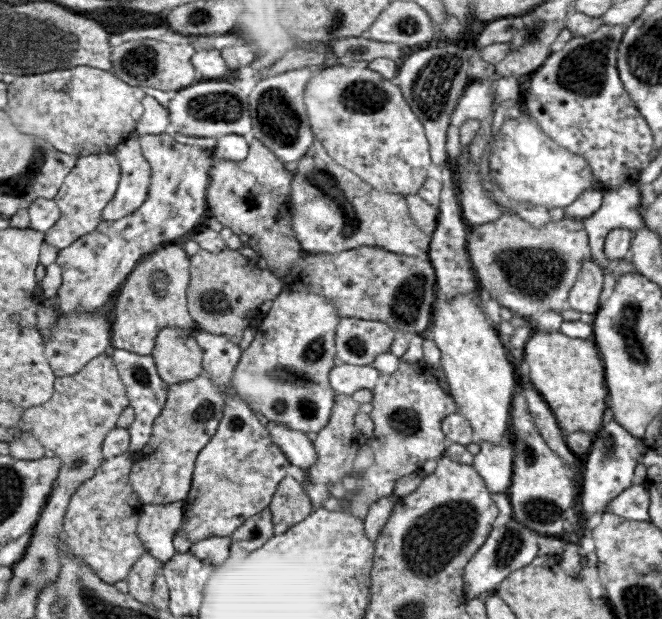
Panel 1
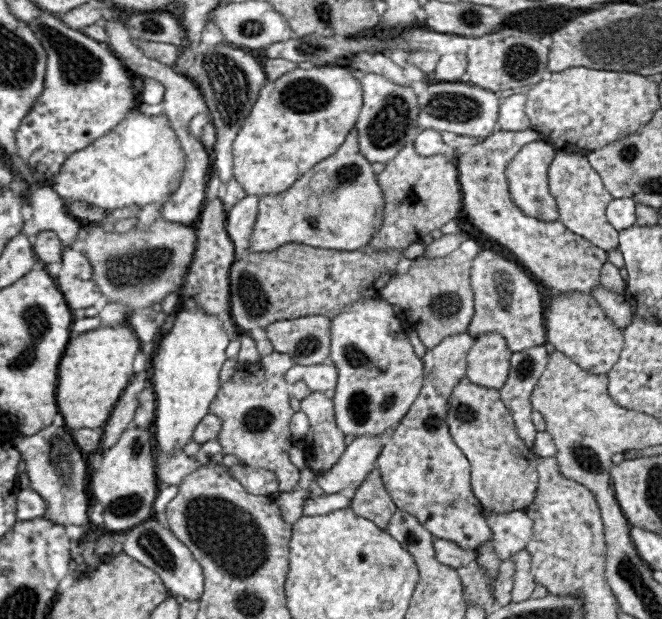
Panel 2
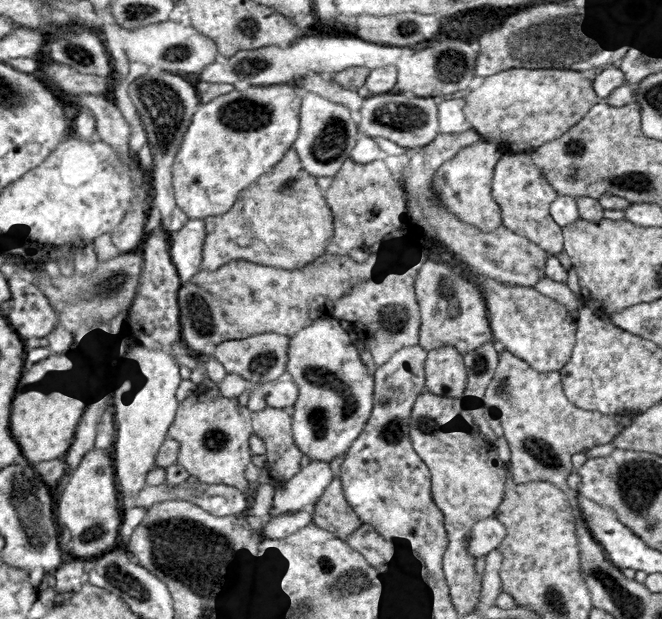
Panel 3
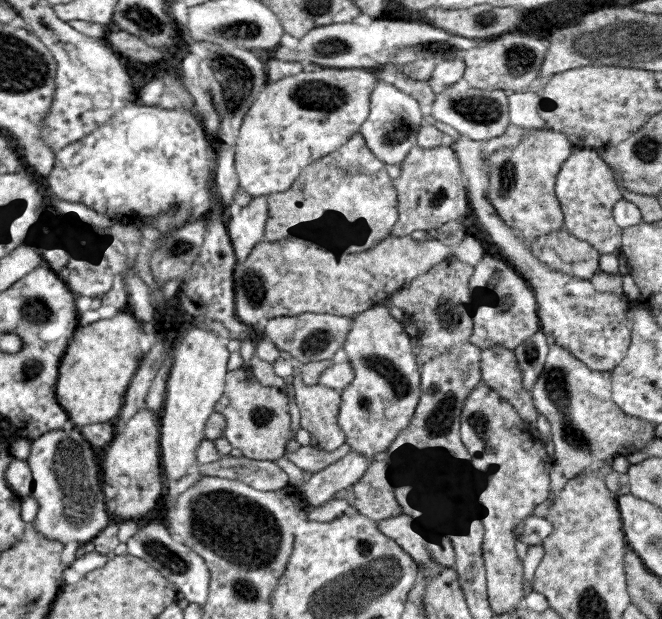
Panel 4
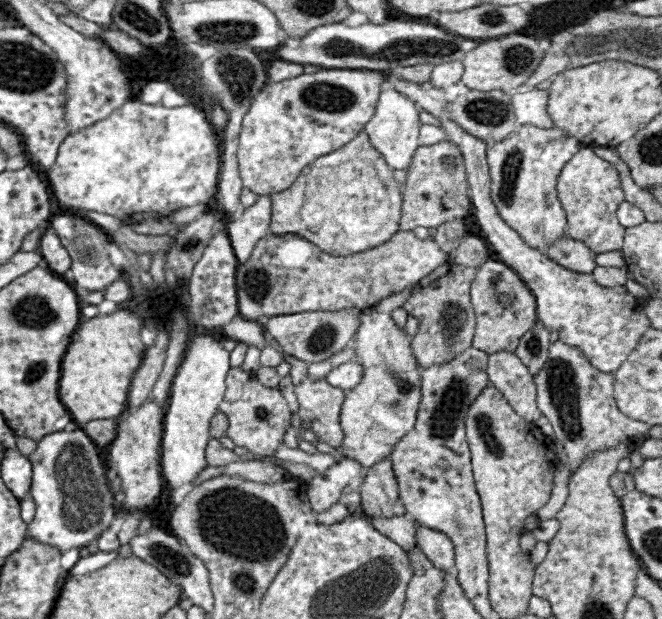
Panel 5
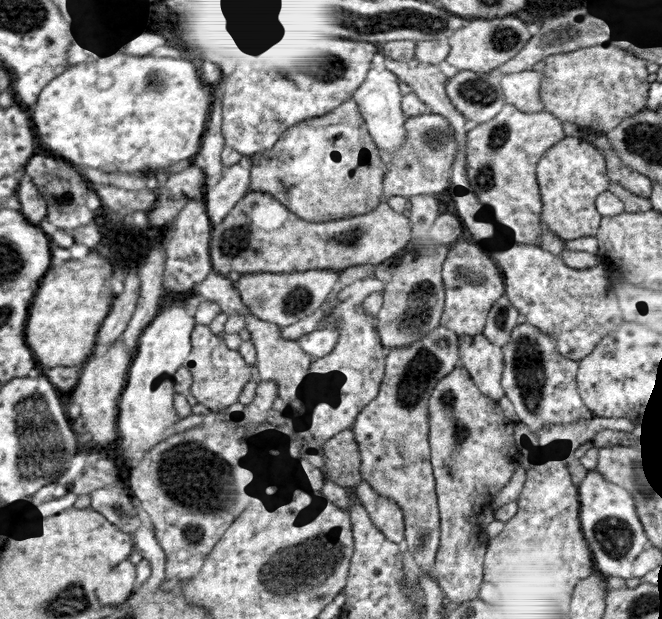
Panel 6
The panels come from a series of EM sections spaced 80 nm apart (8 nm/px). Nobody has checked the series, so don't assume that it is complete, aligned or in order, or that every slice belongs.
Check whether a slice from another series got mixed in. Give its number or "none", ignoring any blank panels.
none

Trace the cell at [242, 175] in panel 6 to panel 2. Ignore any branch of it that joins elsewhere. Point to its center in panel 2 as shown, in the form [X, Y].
[240, 221]

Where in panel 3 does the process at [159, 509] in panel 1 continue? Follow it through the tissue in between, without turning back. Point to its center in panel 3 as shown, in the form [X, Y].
[486, 534]

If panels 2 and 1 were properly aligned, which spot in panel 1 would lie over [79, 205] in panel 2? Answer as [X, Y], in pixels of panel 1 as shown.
[582, 205]

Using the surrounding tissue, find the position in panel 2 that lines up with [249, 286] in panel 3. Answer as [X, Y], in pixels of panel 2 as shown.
[304, 266]

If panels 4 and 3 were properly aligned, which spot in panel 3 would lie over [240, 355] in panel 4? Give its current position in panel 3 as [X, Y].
[191, 379]

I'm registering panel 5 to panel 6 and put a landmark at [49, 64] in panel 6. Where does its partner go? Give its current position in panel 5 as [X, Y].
[65, 118]

